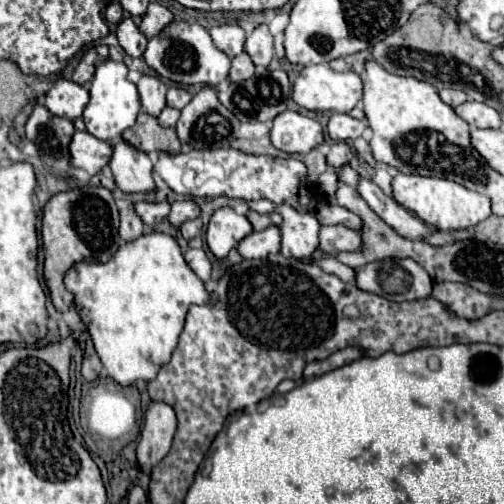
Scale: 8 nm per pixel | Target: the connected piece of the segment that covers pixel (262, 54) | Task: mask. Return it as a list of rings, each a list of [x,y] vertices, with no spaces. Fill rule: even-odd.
[[[259,24],[245,42],[245,52],[253,58],[255,66],[269,66],[273,58],[273,36],[265,24]]]

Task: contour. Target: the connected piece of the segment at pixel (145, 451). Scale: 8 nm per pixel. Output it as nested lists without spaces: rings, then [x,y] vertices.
[[[151,402],[145,412],[145,426],[137,446],[137,462],[145,472],[165,458],[177,430],[175,412],[167,402]]]

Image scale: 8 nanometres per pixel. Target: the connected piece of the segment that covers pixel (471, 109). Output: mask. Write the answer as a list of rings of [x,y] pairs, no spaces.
[[[465,102],[455,108],[455,112],[473,128],[499,128],[501,118],[495,108],[483,102]]]

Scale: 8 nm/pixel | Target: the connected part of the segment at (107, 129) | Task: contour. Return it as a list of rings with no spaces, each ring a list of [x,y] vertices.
[[[113,58],[101,60],[95,66],[95,76],[89,82],[89,96],[91,98],[83,110],[83,120],[85,120],[87,132],[99,140],[111,142],[111,140],[119,138],[123,130],[127,130],[135,124],[135,118],[141,110],[137,86],[127,78],[127,72],[129,72],[129,68],[125,66],[125,62],[113,60]]]

